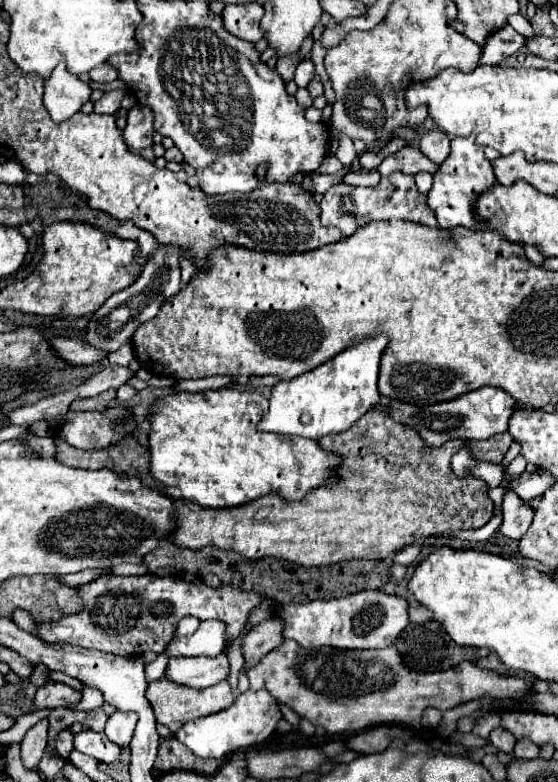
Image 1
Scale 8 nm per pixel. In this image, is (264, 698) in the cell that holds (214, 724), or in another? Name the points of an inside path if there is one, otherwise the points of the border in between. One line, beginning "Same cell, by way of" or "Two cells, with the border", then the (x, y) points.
Same cell, by way of (230, 726), (258, 707)

